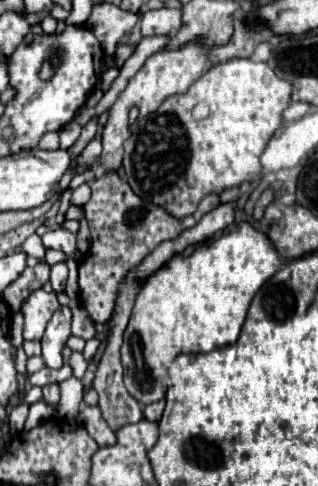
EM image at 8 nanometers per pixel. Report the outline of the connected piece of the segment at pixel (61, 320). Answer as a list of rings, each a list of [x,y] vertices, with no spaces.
[[[62,305],[52,315],[46,327],[46,333],[42,337],[42,359],[50,369],[60,369],[64,363],[62,351],[70,337],[70,321],[72,321],[70,307]]]

